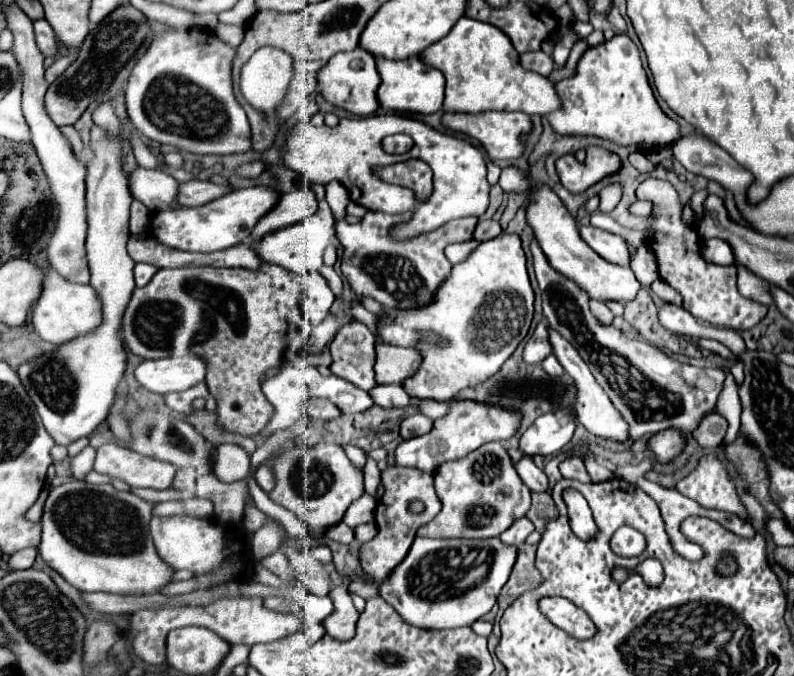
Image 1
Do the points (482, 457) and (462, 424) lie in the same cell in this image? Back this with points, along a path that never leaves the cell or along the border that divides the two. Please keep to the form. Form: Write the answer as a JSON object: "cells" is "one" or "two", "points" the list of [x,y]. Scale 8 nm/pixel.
{"cells":"two","points":[[434,473],[445,462],[464,458],[477,450],[477,448],[483,446],[483,444],[487,444],[487,442],[501,442]]}

